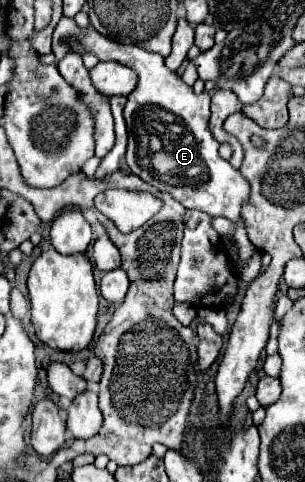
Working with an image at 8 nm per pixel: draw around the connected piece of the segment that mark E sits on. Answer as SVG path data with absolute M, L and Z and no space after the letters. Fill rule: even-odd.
M61 18L53 32L53 52L55 62L65 58L69 52L95 54L99 60L115 60L133 68L139 74L137 88L129 94L129 112L125 112L129 146L127 146L127 166L139 178L145 178L151 186L161 192L171 194L185 208L201 210L211 216L223 216L235 226L235 240L239 244L239 258L247 260L255 252L249 242L245 224L241 218L241 206L249 200L249 184L243 174L235 170L227 160L219 158L219 144L209 132L211 97L208 91L218 89L214 81L205 82L203 94L193 94L177 72L169 70L161 54L147 52L139 46L117 44L97 30L81 28L73 18Z

